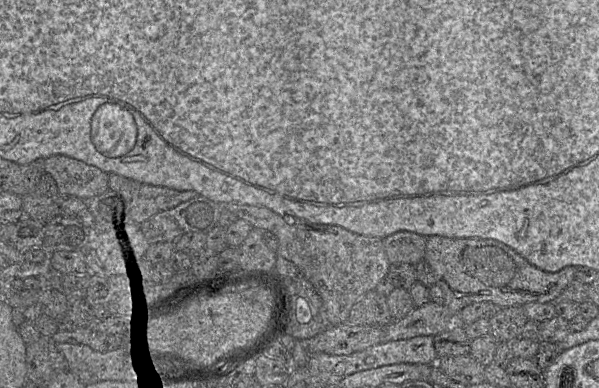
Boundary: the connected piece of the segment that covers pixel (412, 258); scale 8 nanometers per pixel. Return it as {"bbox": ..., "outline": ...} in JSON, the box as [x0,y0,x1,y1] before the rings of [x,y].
{"bbox":[382,231,426,265],"outline":[[[400,231],[382,239],[390,264],[416,265],[424,260],[426,237],[414,232]]]}

